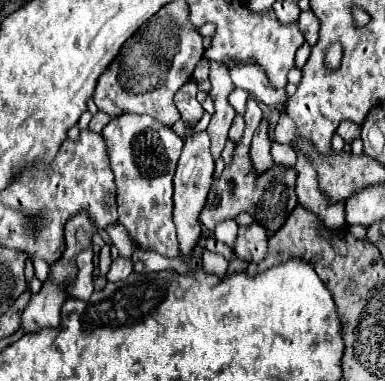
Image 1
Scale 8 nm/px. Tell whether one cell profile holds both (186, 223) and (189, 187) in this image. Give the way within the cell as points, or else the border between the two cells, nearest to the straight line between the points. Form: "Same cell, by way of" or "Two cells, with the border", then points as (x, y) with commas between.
Same cell, by way of (192, 206)

